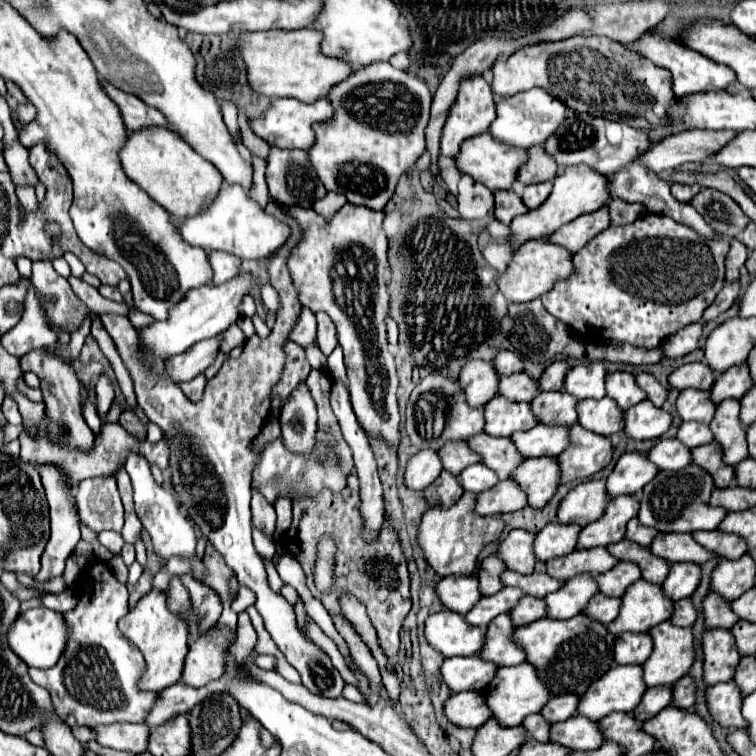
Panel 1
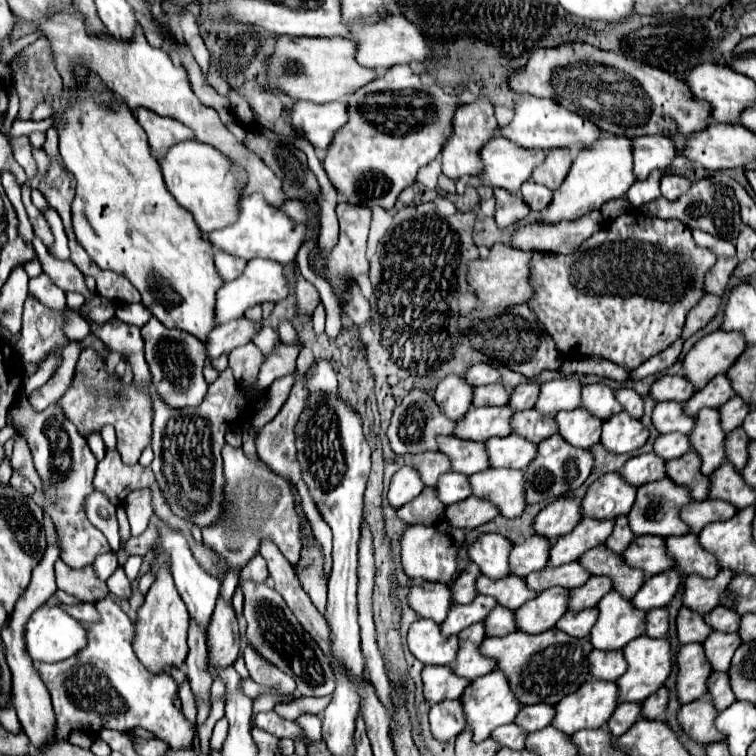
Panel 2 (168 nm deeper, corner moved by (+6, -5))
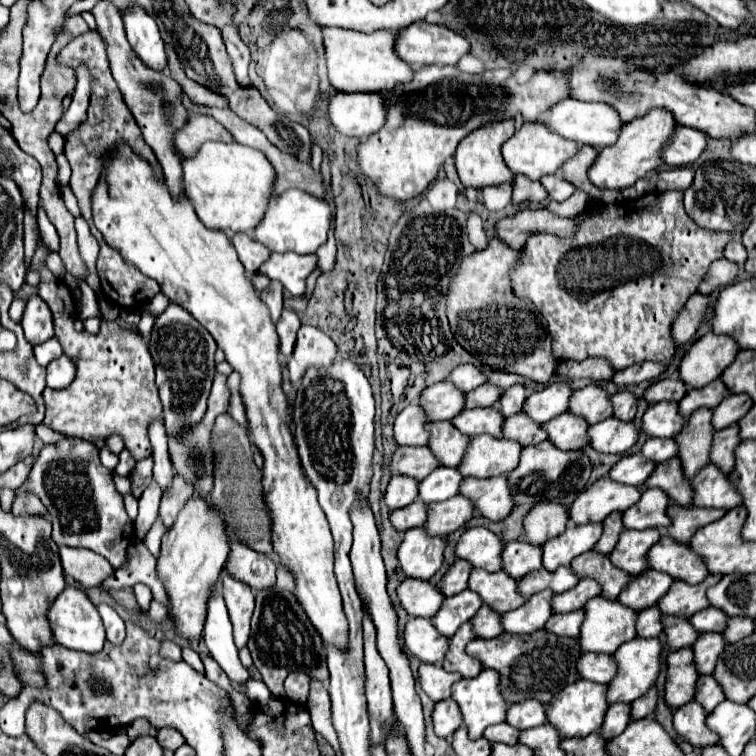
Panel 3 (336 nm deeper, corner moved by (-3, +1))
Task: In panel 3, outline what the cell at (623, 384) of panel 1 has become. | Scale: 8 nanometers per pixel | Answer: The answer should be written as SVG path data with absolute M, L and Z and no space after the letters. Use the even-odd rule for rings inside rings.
M589 384L581 390L573 392L569 412L583 416L589 424L601 422L613 416L613 404L609 404L609 392L599 384Z

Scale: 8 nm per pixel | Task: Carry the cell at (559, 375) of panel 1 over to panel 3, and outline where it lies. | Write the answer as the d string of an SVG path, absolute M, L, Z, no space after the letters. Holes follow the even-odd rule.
M523 384L511 386L511 388L507 388L503 392L503 396L499 400L499 410L503 412L505 418L513 416L513 414L517 414L517 412L523 410L523 404L525 404L527 396L529 396L529 392L527 392L527 388Z

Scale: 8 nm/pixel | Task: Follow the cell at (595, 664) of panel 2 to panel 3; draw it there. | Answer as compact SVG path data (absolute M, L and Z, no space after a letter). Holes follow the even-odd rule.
M595 652L583 654L577 668L581 678L599 684L609 684L609 680L613 680L613 676L617 674L617 662L613 660L613 656L597 656Z

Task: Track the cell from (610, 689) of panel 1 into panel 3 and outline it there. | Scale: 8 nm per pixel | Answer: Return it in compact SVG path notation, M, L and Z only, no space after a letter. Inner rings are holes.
M577 680L569 688L563 688L553 700L547 704L547 720L553 724L561 738L571 736L587 736L589 732L595 732L601 728L605 712L609 708L609 702L605 702L605 684L597 684L591 680Z

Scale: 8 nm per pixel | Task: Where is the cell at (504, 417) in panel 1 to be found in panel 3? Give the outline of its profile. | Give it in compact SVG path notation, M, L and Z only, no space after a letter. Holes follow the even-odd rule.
M497 406L491 408L475 408L475 410L463 410L453 418L453 426L467 434L467 436L477 436L477 434L491 434L495 438L501 438L501 428L503 428L505 416L501 416L501 410Z

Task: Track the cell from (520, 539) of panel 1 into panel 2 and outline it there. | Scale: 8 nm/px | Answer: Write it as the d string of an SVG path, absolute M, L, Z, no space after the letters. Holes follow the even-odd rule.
M482 534L468 546L468 558L478 564L480 572L488 578L508 576L508 550L512 542L500 534Z

